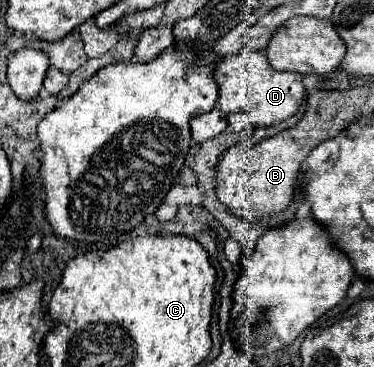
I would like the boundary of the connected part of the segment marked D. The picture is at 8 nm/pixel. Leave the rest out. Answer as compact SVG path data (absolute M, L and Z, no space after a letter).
M241 49L235 55L223 57L215 69L215 81L219 85L221 111L227 115L245 111L249 121L257 127L267 127L289 119L299 111L305 97L301 75L275 71L263 53L251 49Z

